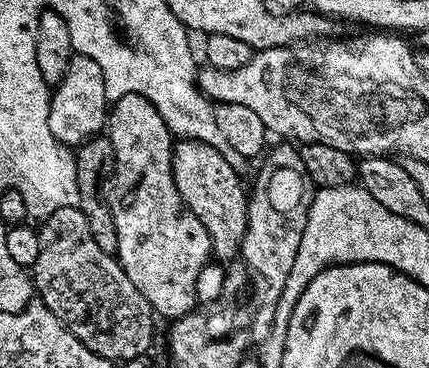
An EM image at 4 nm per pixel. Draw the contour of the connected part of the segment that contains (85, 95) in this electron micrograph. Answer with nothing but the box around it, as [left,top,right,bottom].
[49,53,111,147]

